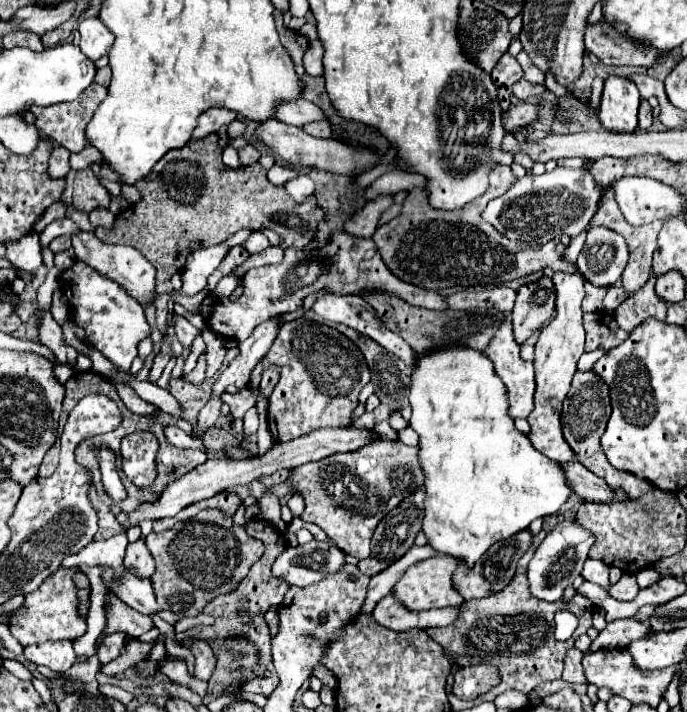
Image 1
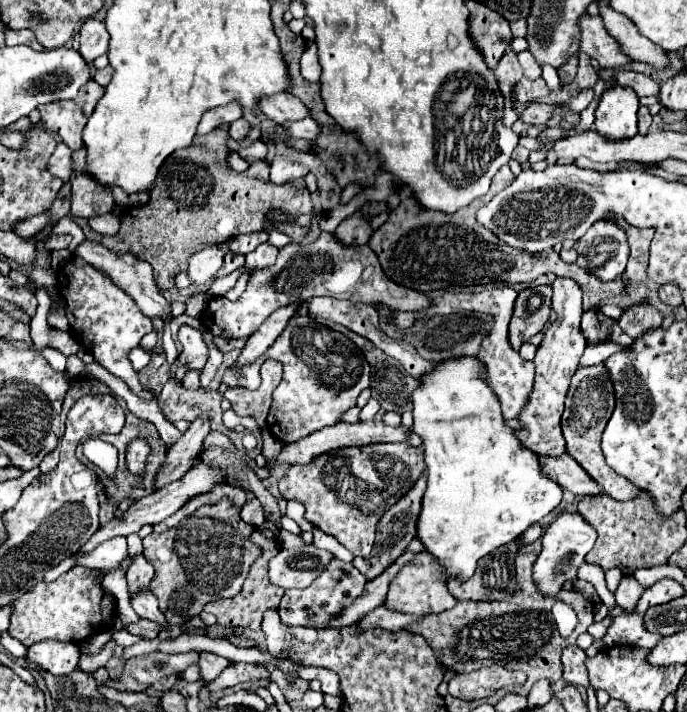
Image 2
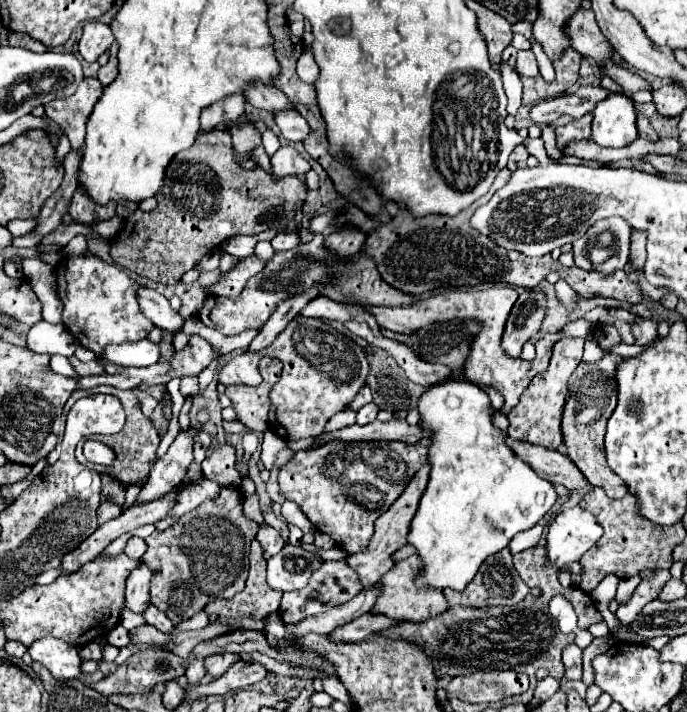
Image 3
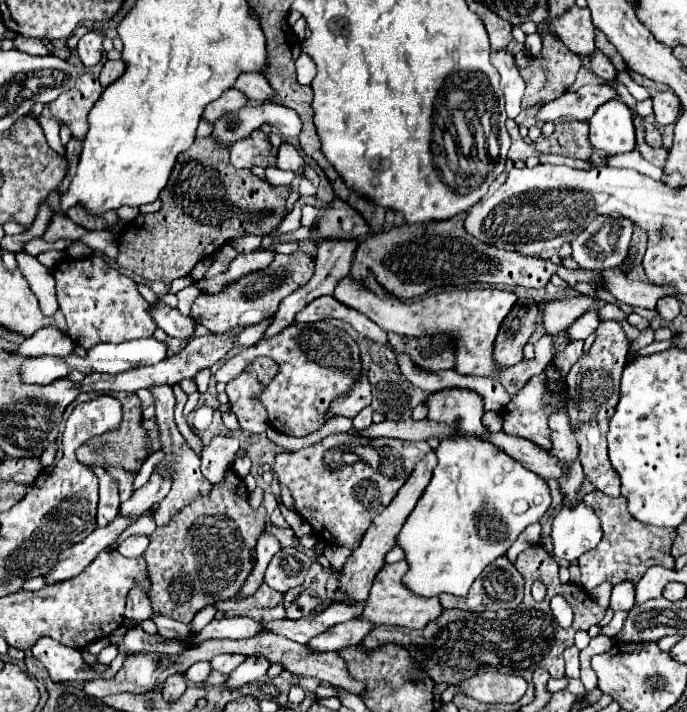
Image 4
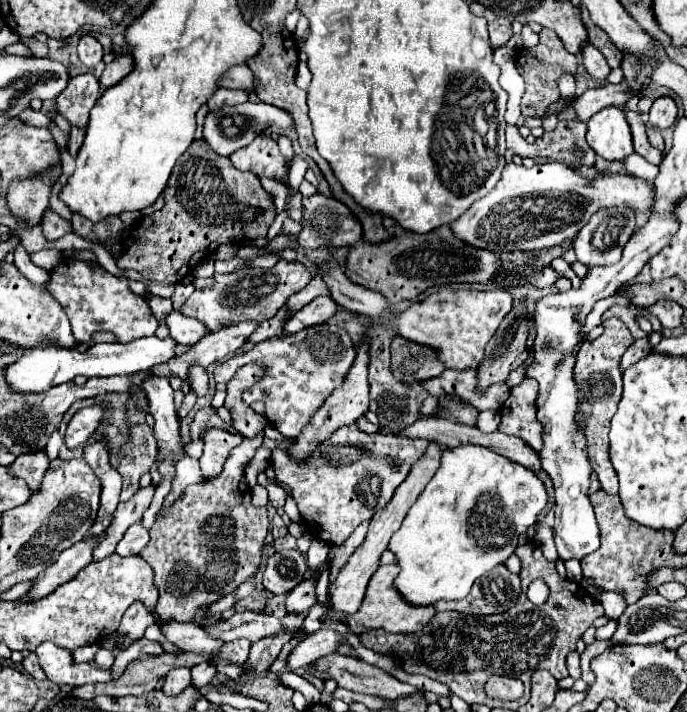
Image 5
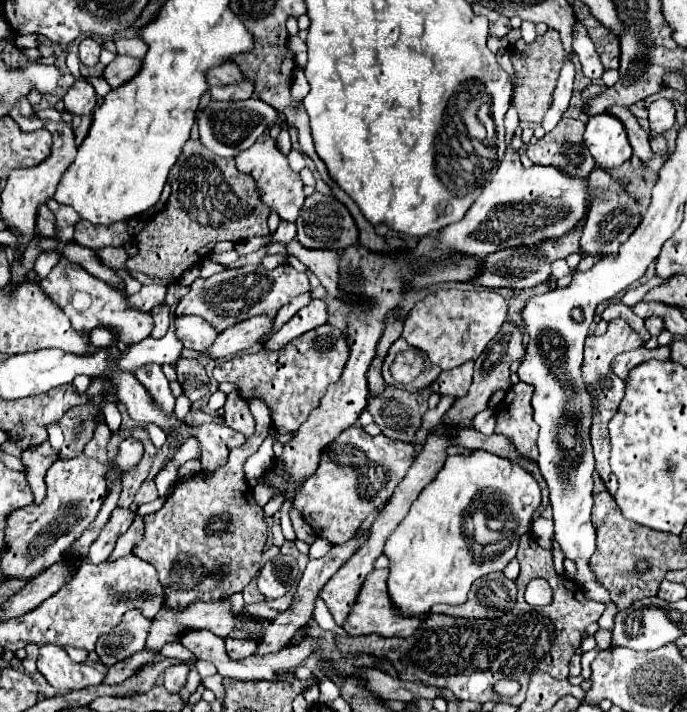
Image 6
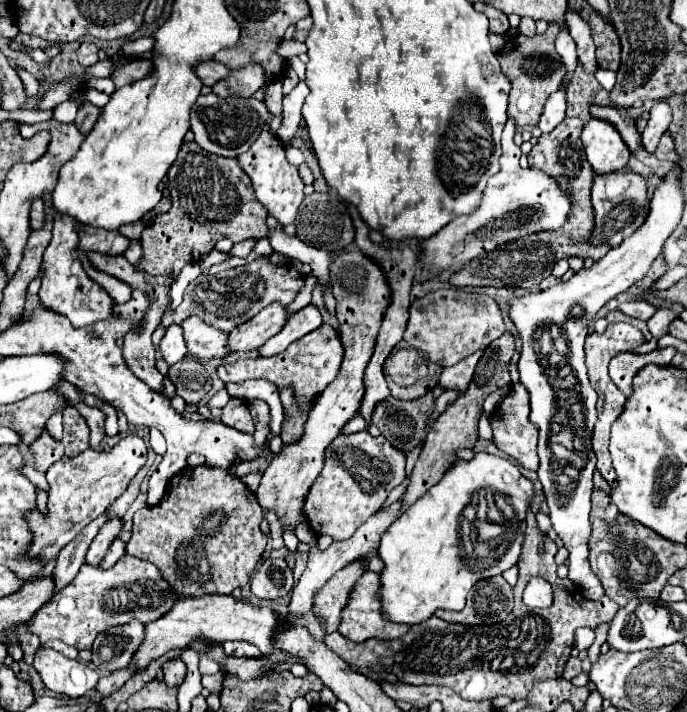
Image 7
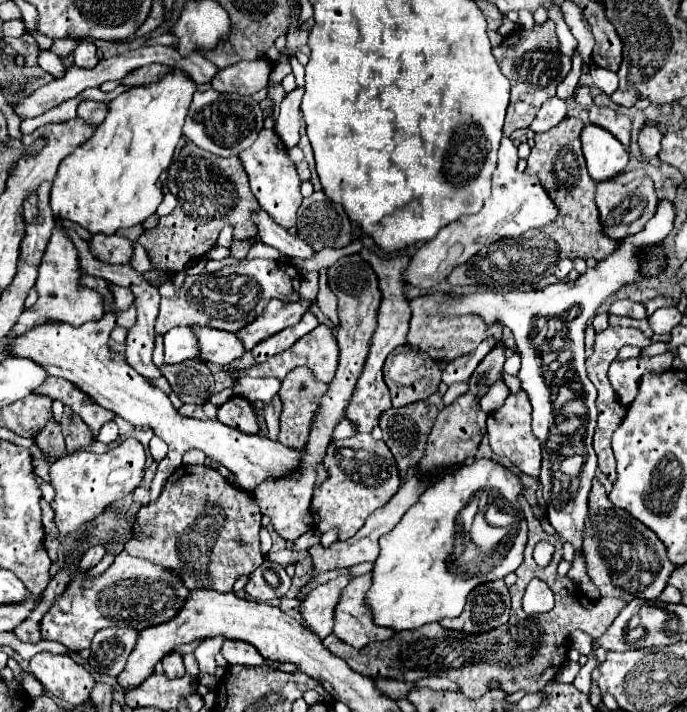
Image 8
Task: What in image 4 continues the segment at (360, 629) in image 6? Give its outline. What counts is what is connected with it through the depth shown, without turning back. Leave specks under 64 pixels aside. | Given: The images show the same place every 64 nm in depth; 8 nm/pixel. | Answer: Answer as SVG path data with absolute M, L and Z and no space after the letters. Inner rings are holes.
M400 560L396 564L386 564L374 580L370 596L366 600L366 608L364 608L360 618L370 620L372 624L406 626L406 628L424 628L428 622L436 620L442 614L442 606L440 606L438 596L424 598L424 596L418 596L416 592L408 590L408 586L404 586L404 582L402 582L402 576L406 572L408 572L408 562L404 562L404 560Z

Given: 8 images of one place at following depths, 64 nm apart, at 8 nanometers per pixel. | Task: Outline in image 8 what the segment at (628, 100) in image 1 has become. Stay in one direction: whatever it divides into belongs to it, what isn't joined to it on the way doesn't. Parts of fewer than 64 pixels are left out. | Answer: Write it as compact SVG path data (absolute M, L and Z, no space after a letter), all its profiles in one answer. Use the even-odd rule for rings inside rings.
M588 124L582 130L582 152L590 176L600 182L620 174L628 164L628 150L602 126Z

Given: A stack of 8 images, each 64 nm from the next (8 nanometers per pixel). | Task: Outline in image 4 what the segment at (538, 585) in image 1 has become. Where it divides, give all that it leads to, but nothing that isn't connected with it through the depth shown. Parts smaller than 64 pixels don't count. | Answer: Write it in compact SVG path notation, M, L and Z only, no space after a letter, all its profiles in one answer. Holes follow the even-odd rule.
M564 506L552 522L552 544L554 558L576 560L584 552L596 548L602 540L602 526L598 516L586 506Z

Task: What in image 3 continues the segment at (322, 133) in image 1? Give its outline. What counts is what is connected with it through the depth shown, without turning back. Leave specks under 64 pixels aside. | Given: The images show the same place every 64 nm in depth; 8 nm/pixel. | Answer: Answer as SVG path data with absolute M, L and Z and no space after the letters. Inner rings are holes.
M282 112L276 116L276 124L282 132L282 136L290 142L302 142L302 138L308 138L310 126L308 122L296 114L296 112Z

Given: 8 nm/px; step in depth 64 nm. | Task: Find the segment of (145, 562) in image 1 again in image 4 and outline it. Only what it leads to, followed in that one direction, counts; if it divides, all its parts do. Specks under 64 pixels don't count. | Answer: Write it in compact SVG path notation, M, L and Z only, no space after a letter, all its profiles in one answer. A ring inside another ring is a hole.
M134 586L128 592L124 618L126 620L148 620L148 618L152 618L152 606L150 606L148 594L142 586Z

